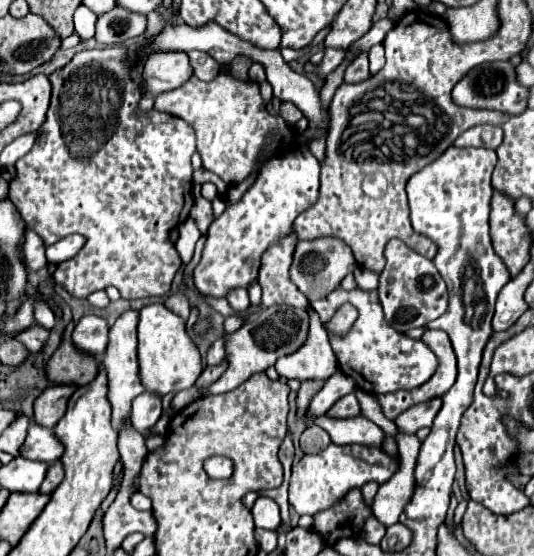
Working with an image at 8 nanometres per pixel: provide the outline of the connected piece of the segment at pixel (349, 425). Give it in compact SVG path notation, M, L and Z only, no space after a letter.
M326 414L316 416L314 424L328 432L330 440L334 444L368 444L368 446L380 446L384 440L384 432L362 416L362 420L334 420Z

